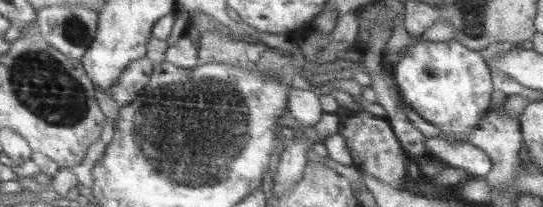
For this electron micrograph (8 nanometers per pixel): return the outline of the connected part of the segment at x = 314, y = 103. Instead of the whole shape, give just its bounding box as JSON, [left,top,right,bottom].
[289,89,326,127]

